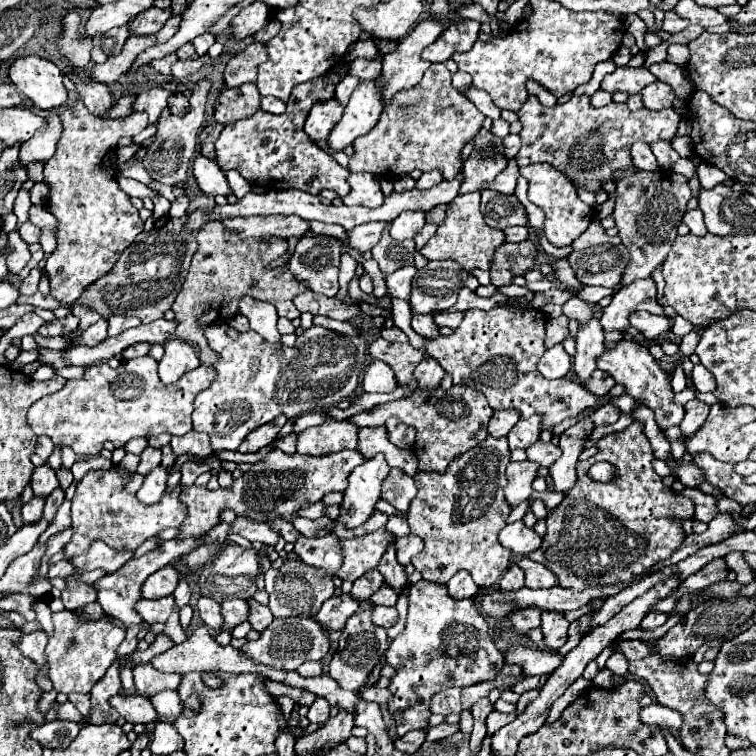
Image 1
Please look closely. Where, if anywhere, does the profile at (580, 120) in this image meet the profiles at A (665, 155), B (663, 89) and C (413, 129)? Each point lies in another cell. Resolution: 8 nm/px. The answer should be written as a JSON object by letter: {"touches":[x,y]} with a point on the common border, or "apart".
{"A":{"touches":[661,139]},"B":{"touches":[656,110]},"C":"apart"}

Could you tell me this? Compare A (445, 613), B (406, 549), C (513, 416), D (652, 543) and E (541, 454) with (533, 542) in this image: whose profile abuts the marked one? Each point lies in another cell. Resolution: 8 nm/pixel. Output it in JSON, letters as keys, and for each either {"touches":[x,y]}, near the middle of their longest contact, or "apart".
{"A":"apart","B":"apart","C":"apart","D":{"touches":[535,548]},"E":"apart"}

